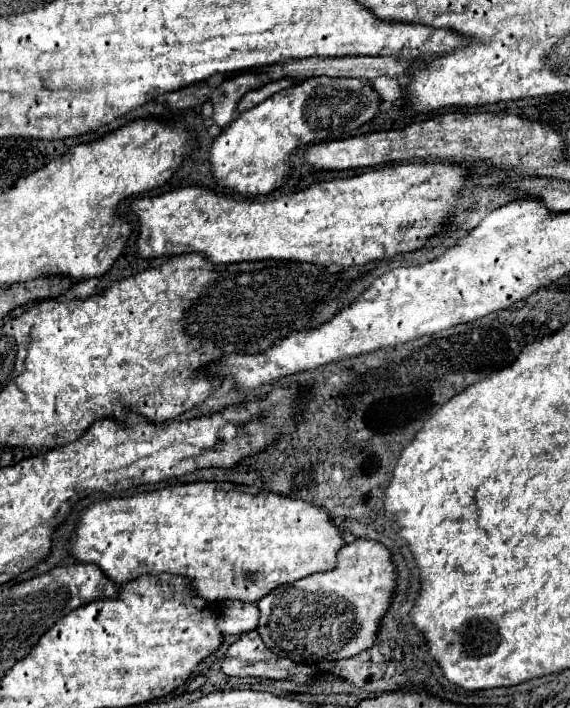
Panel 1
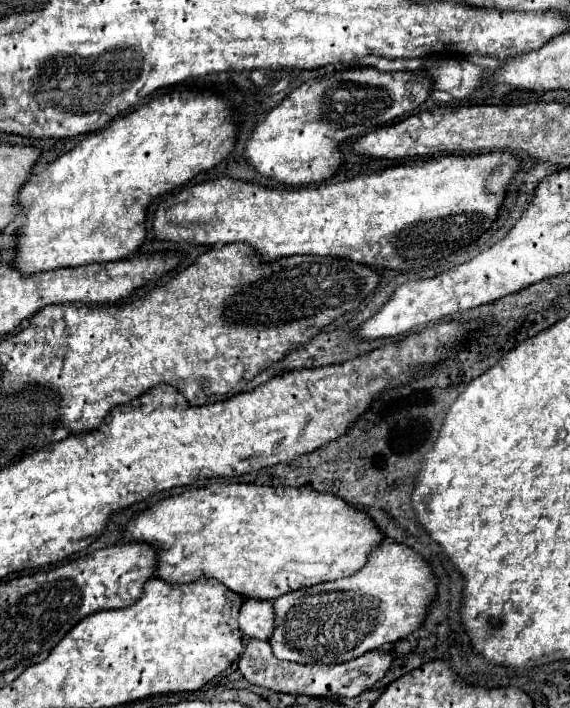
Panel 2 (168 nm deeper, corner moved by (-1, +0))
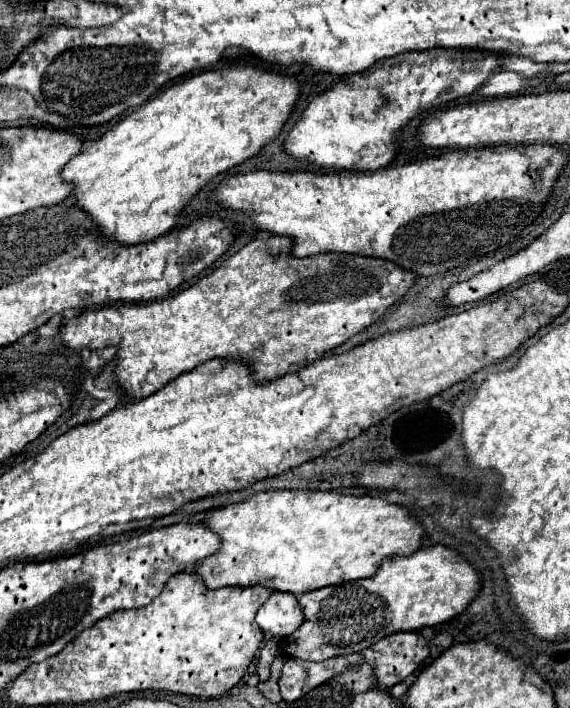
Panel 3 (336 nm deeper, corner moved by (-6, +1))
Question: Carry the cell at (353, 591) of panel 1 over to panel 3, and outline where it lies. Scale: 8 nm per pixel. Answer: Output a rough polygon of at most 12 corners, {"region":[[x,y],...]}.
{"region":[[455,550],[387,556],[371,578],[303,594],[291,658],[359,654],[435,628],[475,598]]}

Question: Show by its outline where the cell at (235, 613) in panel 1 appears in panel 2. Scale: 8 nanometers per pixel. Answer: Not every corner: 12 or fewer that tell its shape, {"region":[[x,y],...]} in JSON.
{"region":[[248,599],[238,617],[244,637],[268,641],[272,601]]}

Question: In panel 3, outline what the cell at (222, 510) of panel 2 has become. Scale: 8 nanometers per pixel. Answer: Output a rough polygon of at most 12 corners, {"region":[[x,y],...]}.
{"region":[[269,490],[203,512],[207,588],[301,596],[421,548],[381,498]]}

